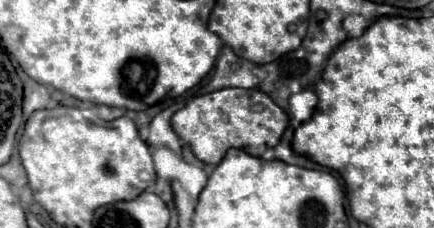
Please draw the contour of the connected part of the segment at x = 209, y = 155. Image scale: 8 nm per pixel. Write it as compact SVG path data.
M223 88L205 96L197 96L177 110L171 118L175 134L191 146L193 154L205 164L219 164L229 148L243 148L251 156L261 156L265 148L277 146L289 124L289 116L261 90Z

